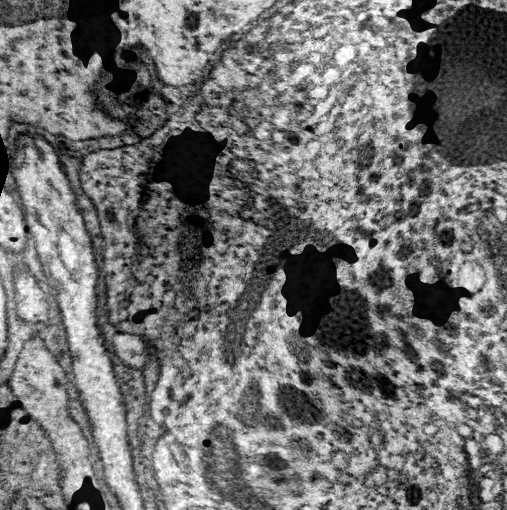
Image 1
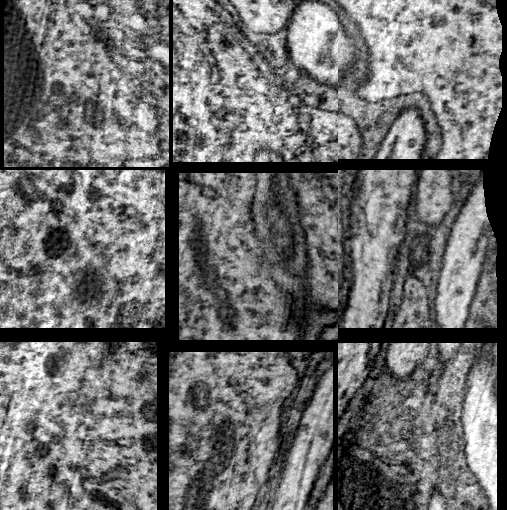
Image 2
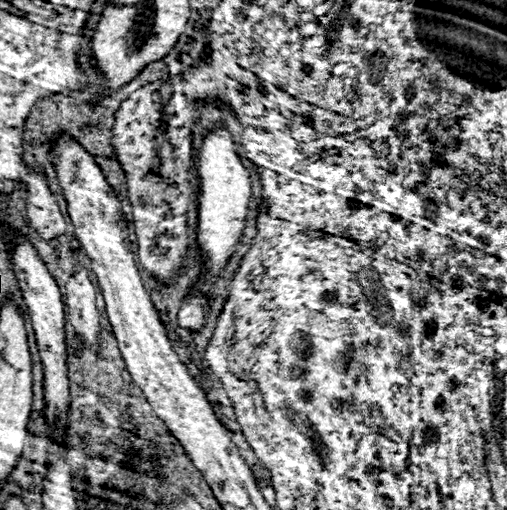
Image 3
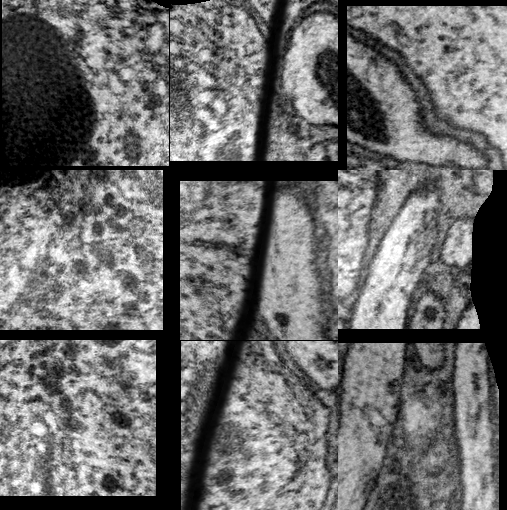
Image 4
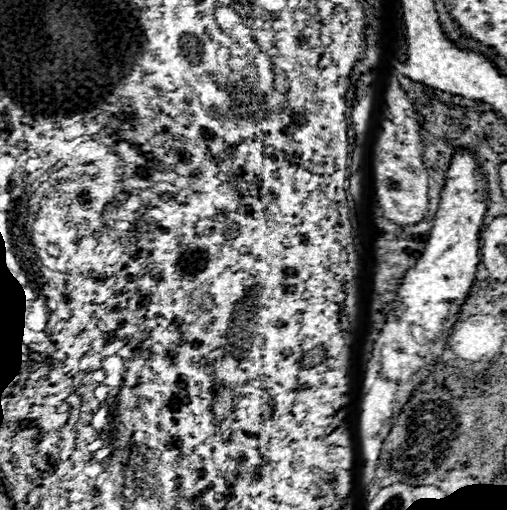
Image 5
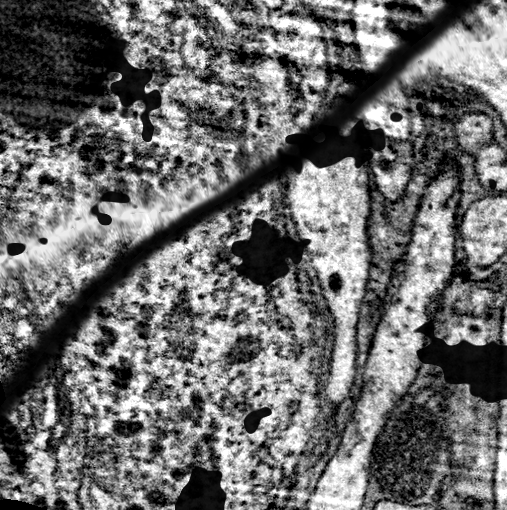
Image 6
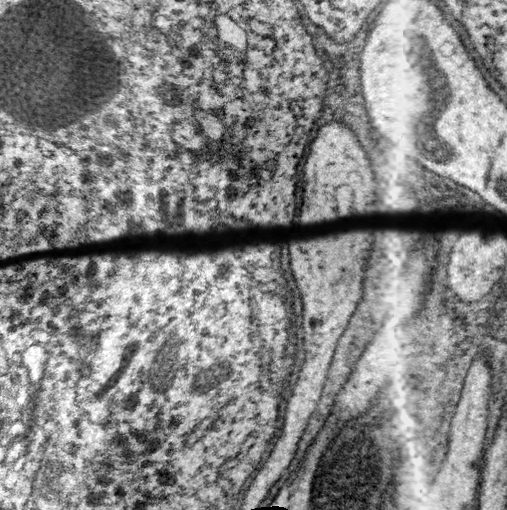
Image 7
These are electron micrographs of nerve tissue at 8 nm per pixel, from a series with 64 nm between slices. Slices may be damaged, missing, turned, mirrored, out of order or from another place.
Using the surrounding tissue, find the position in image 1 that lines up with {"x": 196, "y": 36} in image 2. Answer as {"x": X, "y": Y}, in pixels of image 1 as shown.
{"x": 245, "y": 91}

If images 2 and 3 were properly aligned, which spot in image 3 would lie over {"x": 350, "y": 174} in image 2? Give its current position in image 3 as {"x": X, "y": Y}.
{"x": 117, "y": 176}

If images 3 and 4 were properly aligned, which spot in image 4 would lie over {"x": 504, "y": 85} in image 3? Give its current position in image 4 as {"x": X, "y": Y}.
{"x": 8, "y": 183}

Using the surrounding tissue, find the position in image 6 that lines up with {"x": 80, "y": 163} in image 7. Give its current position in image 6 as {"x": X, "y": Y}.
{"x": 82, "y": 158}

